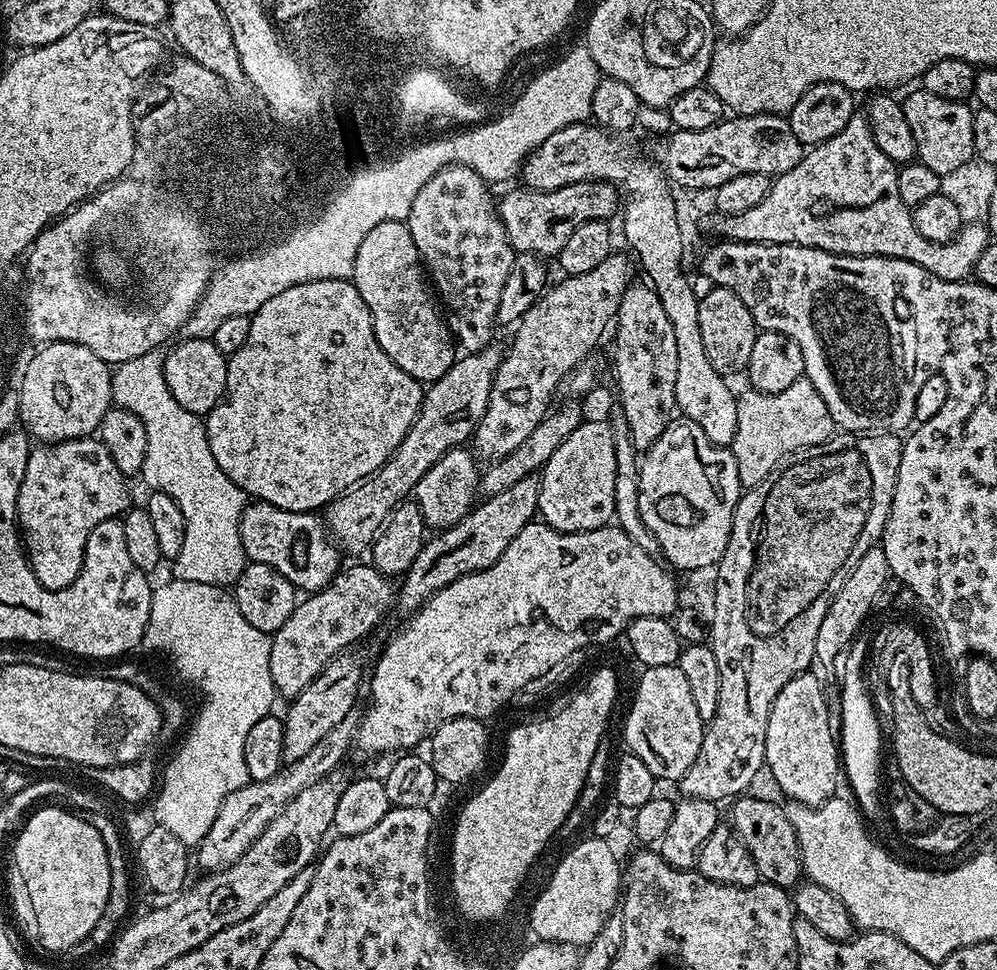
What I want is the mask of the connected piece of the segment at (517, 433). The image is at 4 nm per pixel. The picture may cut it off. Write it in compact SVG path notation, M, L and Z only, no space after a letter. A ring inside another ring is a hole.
M610 255L606 262L594 266L594 270L589 270L587 274L564 276L557 284L555 281L515 325L516 333L512 336L512 345L507 345L504 360L498 366L498 374L494 374L494 382L490 386L490 402L486 402L486 414L482 414L482 422L478 422L476 427L474 452L481 461L501 460L506 454L510 454L510 450L515 450L531 434L534 426L538 426L538 422L542 422L542 418L548 415L554 404L552 395L555 394L556 388L558 392L567 376L582 361L593 355L596 343L615 321L622 294L626 294L628 285L634 280L633 261L625 256Z

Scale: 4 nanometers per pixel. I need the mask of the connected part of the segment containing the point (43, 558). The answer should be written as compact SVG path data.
M84 437L63 440L58 443L41 443L33 447L27 459L26 474L18 492L17 525L29 564L39 584L57 592L69 588L81 572L86 542L98 522L115 519L131 507L130 494L126 486L127 477L122 475L114 458L98 438Z

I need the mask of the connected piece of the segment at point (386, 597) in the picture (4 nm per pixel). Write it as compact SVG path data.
M371 563L356 564L337 572L332 583L318 592L305 595L272 636L270 646L270 678L281 697L295 698L335 656L347 652L388 611L393 611L397 589L389 577L382 575Z

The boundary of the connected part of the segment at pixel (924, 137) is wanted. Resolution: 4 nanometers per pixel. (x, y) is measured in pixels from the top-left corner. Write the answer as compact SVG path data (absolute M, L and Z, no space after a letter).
M917 90L903 97L902 103L910 134L914 134L919 163L930 166L934 174L942 177L974 159L973 109L965 101L937 98L934 94Z

